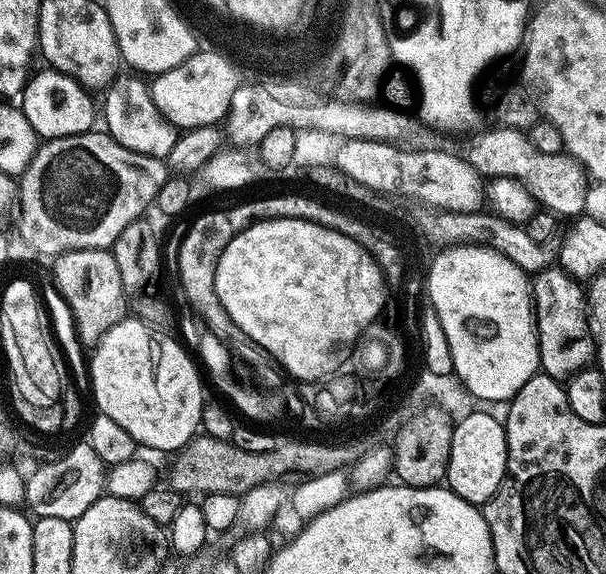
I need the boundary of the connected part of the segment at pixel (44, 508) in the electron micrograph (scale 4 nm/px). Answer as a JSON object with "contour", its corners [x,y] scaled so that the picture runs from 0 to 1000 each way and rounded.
{"contour":[[[130,768],[116,779],[109,796],[92,803],[89,808],[58,812],[56,822],[48,822],[43,838],[41,882],[51,883],[63,901],[99,901],[117,908],[132,902],[139,887],[152,880],[175,855],[175,829],[178,826],[177,808],[152,789],[149,774]]]}

